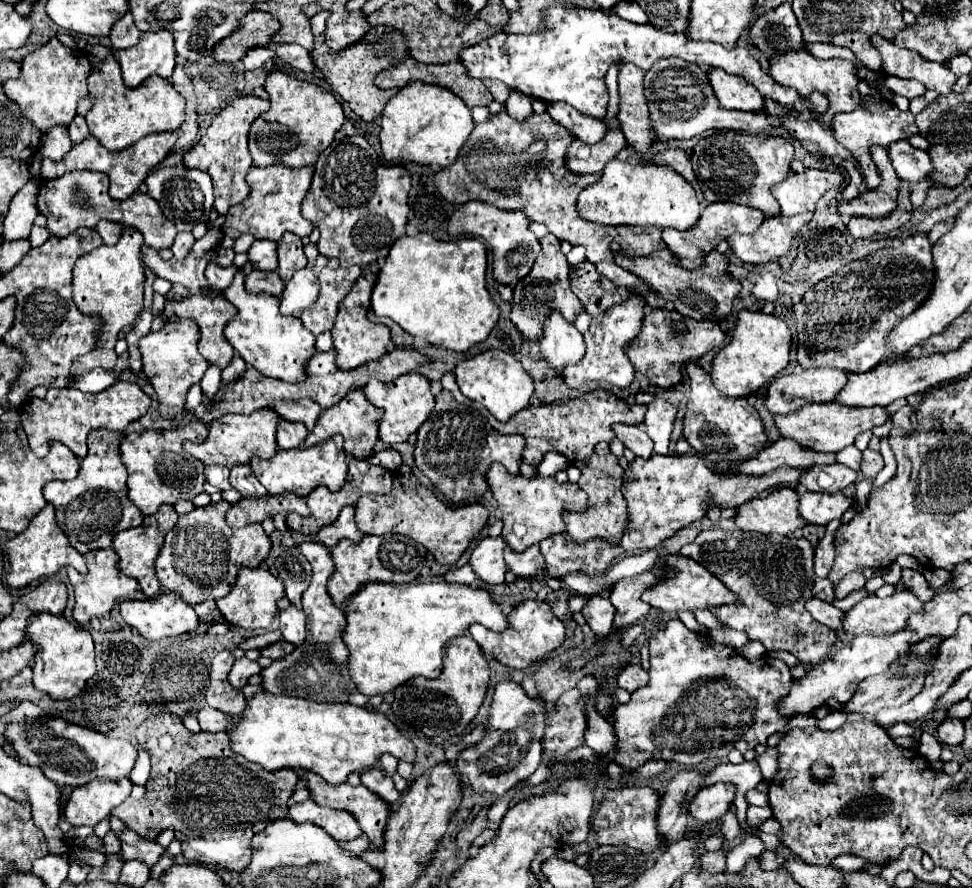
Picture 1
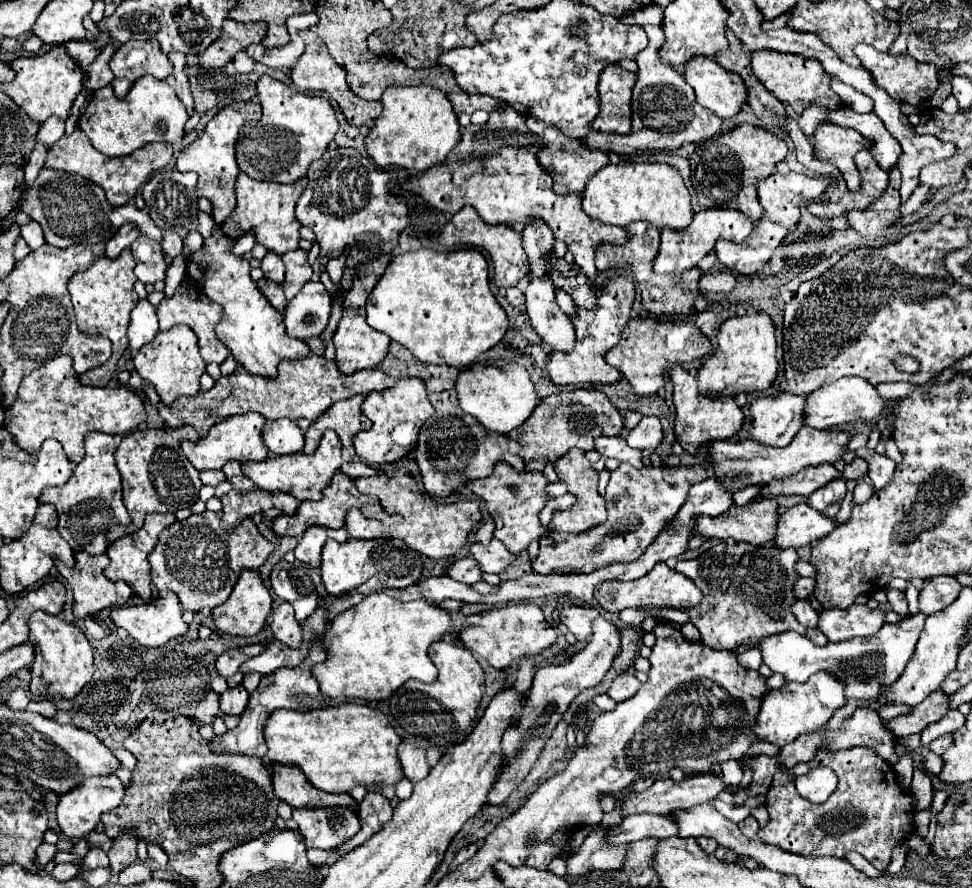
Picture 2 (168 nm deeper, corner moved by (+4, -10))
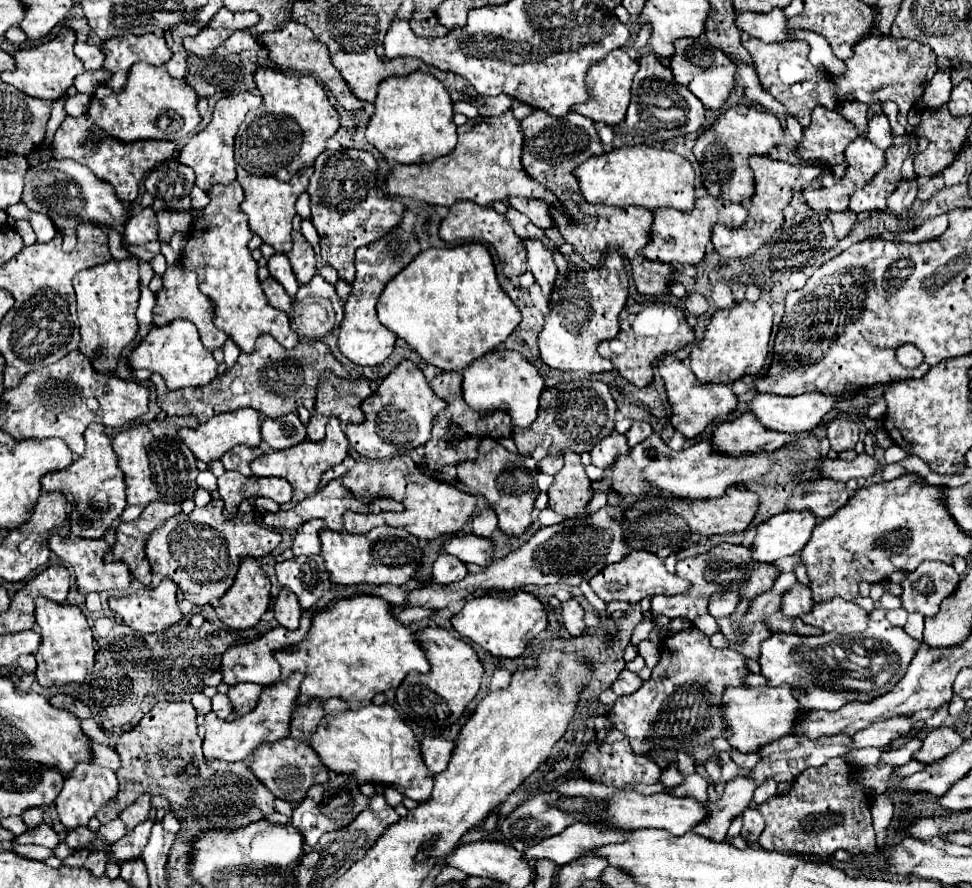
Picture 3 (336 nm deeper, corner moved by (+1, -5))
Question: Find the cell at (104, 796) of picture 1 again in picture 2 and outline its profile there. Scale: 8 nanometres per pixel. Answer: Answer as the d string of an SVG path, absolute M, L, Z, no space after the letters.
M114 775L106 777L106 779L90 777L88 781L84 781L84 785L80 785L80 789L72 789L72 791L60 795L56 817L58 817L58 825L60 825L62 833L70 839L86 837L100 823L100 815L116 809L122 803L122 797L124 797L124 785L120 783L118 777L114 777Z

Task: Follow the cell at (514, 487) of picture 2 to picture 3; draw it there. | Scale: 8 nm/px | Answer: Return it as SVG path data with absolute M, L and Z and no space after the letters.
M483 436L479 444L479 454L473 462L457 464L457 480L481 494L489 506L495 510L497 518L501 518L501 530L509 536L523 534L531 524L533 502L539 494L537 488L537 462L545 456L545 444L537 446L533 454L515 454L505 450L497 440Z

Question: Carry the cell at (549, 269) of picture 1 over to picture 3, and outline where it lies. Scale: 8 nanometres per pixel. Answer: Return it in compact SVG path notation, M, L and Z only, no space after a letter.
M511 196L507 198L507 202L519 210L521 214L525 214L535 226L539 228L549 228L553 224L551 216L549 216L549 204L545 200L537 200L537 198L519 198L519 196Z

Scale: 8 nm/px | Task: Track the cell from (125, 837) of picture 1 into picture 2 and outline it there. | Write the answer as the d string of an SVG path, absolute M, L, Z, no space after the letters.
M92 831L86 839L88 839L88 843L90 843L92 847L100 847L102 851L108 851L108 849L112 847L112 841L114 841L114 839L110 839L106 833L98 833L98 831Z

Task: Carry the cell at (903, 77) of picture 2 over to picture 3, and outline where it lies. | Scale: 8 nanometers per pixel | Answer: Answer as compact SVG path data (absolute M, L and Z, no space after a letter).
M867 34L863 36L855 48L853 58L845 62L843 76L829 76L835 84L835 96L839 102L895 102L899 106L899 124L907 124L907 112L915 104L915 100L929 86L933 74L937 72L935 52L931 46L909 40L909 38L893 38L883 34Z

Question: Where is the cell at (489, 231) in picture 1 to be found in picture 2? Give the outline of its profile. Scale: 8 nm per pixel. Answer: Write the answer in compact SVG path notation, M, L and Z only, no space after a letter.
M464 207L460 209L448 223L446 227L442 229L440 233L440 245L444 247L454 247L454 245L472 245L472 247L478 247L478 249L484 249L490 253L490 259L494 263L494 269L496 269L496 275L494 275L494 283L498 287L516 287L526 275L528 275L528 269L530 269L530 261L528 261L528 255L522 247L522 237L510 227L510 225L488 225L480 219L480 215L476 213L476 209L472 207Z

